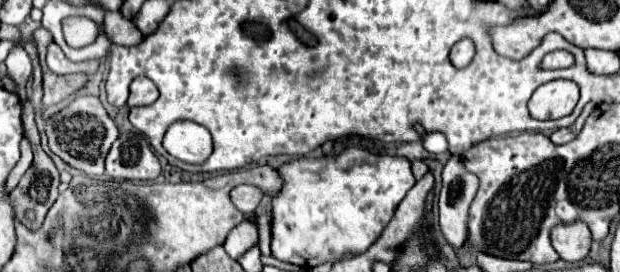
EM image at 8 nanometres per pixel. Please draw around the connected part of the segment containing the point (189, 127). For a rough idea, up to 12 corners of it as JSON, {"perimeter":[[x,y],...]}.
{"perimeter":[[178,120],[164,148],[182,162],[202,164],[212,154],[204,126]]}

